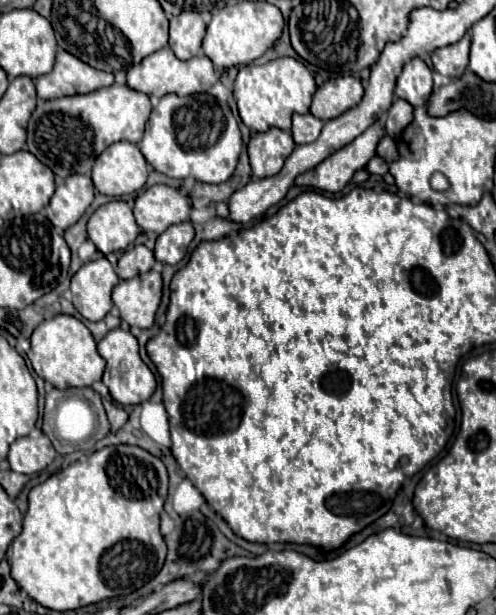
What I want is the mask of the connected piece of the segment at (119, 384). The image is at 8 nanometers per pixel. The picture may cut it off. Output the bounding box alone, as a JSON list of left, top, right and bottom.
[97,328,157,406]

